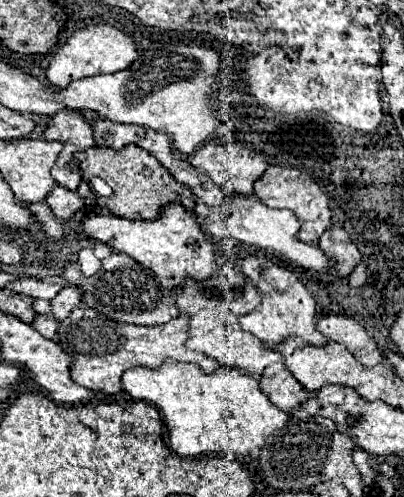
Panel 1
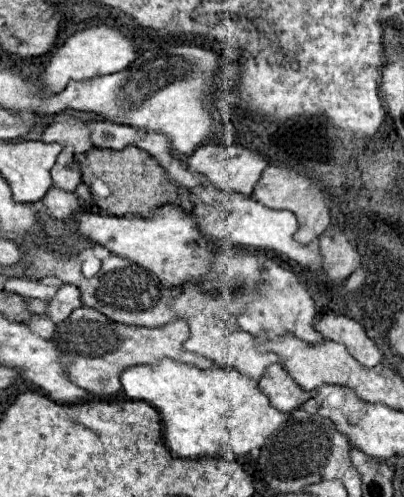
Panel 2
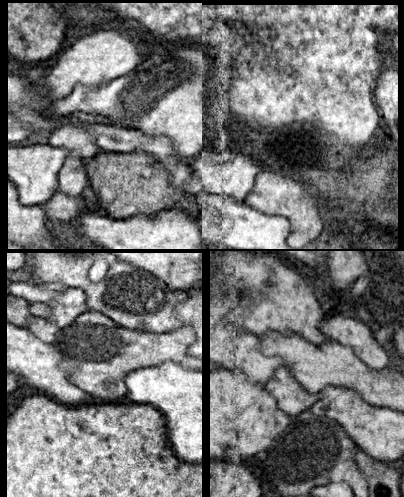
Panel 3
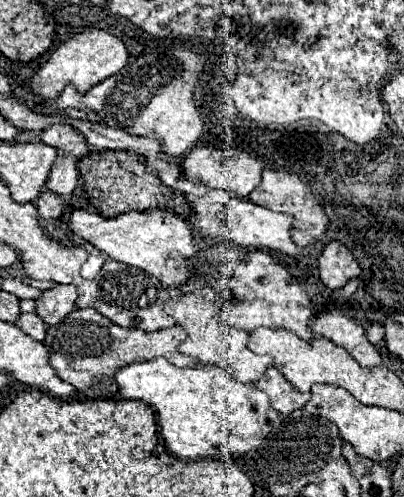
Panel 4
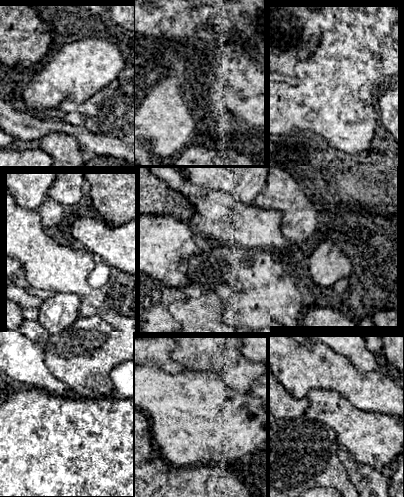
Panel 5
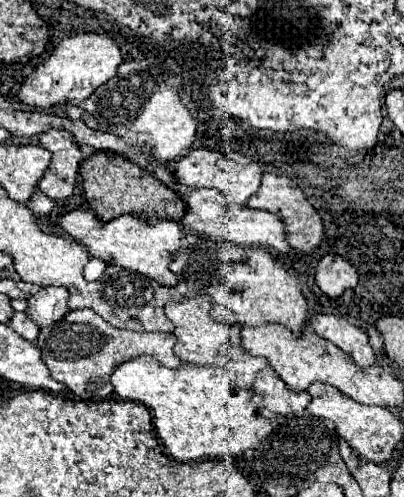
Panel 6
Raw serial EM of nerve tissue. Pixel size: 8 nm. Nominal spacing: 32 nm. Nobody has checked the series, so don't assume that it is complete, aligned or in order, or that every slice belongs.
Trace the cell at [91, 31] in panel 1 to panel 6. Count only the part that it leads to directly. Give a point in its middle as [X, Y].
[82, 63]

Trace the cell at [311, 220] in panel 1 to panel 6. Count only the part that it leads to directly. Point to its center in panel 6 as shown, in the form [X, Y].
[277, 194]

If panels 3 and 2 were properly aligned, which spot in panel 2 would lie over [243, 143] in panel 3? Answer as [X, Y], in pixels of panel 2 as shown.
[249, 139]

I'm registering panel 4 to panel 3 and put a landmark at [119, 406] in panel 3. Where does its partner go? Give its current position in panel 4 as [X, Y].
[112, 402]

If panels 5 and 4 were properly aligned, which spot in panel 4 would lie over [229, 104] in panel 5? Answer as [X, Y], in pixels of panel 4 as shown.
[234, 105]

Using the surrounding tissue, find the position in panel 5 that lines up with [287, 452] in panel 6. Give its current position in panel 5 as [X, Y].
[285, 458]

